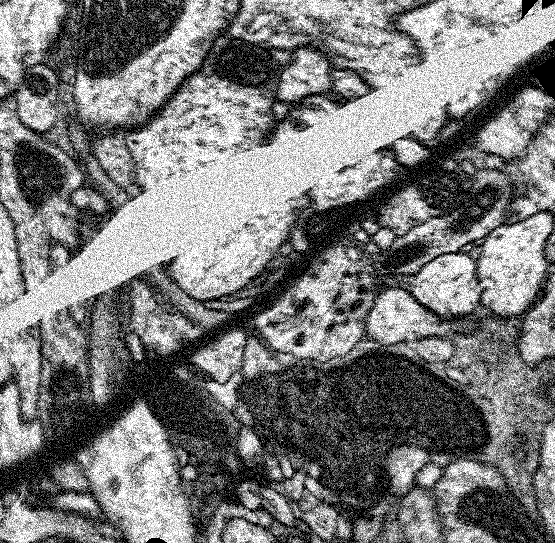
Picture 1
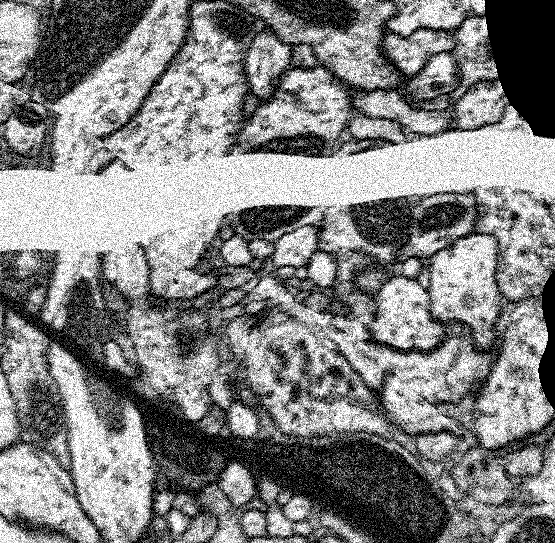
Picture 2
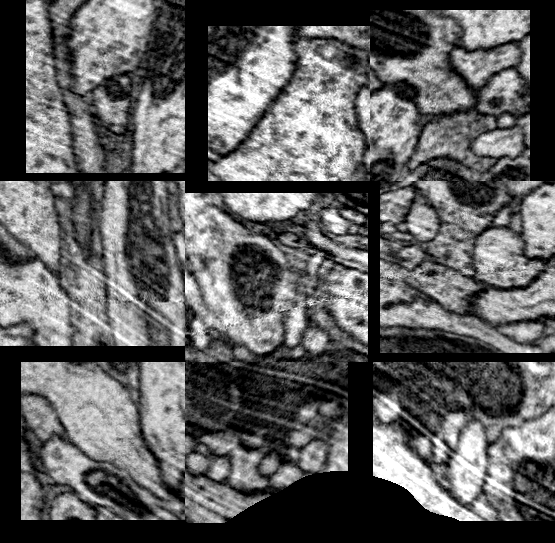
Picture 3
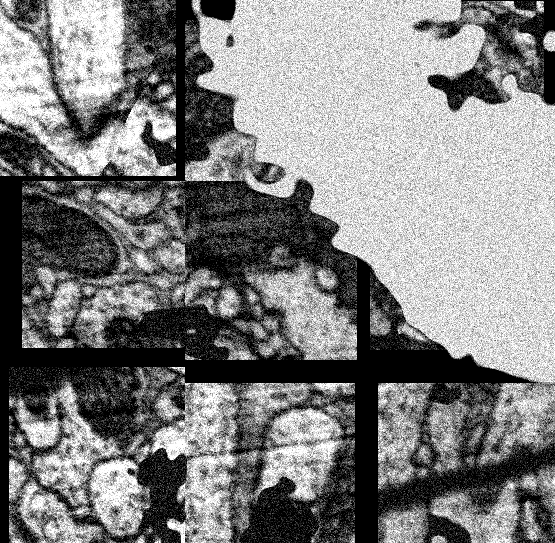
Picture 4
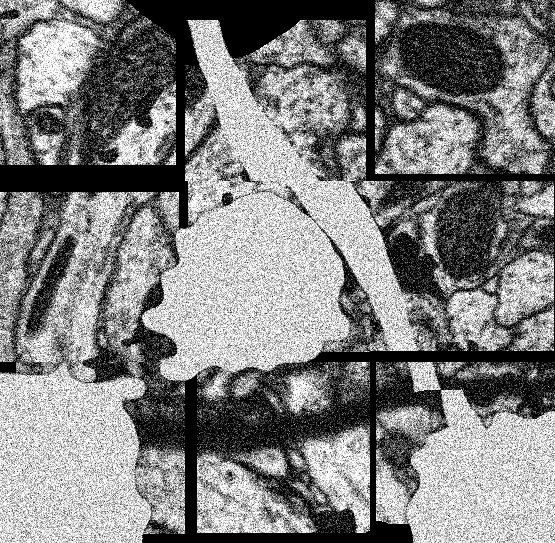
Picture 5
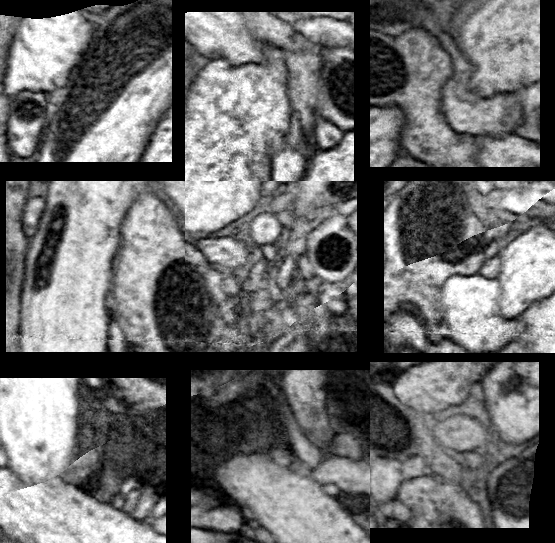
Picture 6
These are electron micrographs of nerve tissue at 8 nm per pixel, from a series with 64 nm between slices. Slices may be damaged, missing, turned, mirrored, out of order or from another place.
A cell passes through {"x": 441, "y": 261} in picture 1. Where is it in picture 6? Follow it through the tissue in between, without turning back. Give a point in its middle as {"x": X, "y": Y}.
{"x": 472, "y": 305}

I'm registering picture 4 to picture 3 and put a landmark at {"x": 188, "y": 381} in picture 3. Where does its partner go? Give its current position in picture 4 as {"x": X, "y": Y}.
{"x": 142, "y": 35}

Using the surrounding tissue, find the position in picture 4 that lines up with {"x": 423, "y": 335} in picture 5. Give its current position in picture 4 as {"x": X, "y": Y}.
{"x": 60, "y": 503}

